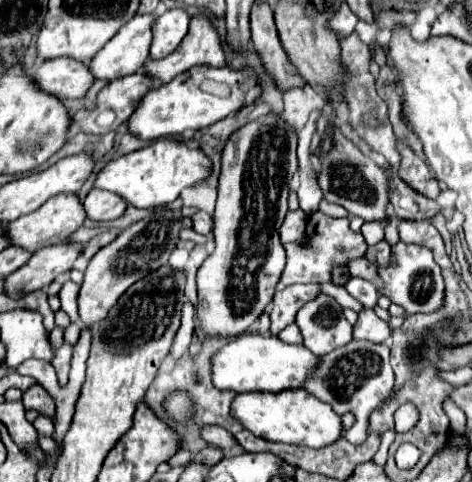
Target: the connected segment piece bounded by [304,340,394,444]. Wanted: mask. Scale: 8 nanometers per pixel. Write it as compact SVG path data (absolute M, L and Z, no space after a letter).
M350 340L344 346L338 346L330 354L320 356L318 366L310 372L310 378L304 382L304 390L316 396L318 400L330 404L338 416L354 414L356 422L346 434L346 438L352 438L350 442L358 444L366 440L368 430L368 418L370 414L386 400L390 398L394 390L394 372L390 368L390 348L386 344L376 344L370 340Z

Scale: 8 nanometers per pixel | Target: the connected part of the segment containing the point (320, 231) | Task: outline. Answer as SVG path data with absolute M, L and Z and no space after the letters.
M316 212L308 218L308 228L306 228L308 244L284 244L286 250L286 268L282 272L282 286L292 286L292 284L322 284L330 282L330 270L334 264L346 266L348 260L360 258L366 254L366 242L364 236L358 232L350 230L350 220L348 218L333 218Z

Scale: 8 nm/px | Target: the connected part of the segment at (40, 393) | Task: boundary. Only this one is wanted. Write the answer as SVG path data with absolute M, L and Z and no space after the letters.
M36 384L32 386L30 390L24 392L22 396L22 402L24 402L24 408L36 408L40 414L46 414L46 416L54 416L54 402L50 402L50 396L46 394L46 390Z

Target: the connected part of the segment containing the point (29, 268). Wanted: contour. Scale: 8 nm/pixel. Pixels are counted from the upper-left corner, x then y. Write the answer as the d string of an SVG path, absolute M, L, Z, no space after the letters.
M72 244L48 246L32 254L32 258L4 278L4 292L12 300L20 300L34 290L50 286L60 274L70 272L74 260L82 254L80 248Z

